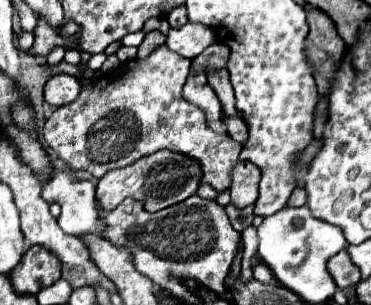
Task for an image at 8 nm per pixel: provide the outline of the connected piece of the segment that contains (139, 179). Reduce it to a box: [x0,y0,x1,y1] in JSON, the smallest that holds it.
[97,150,201,212]

